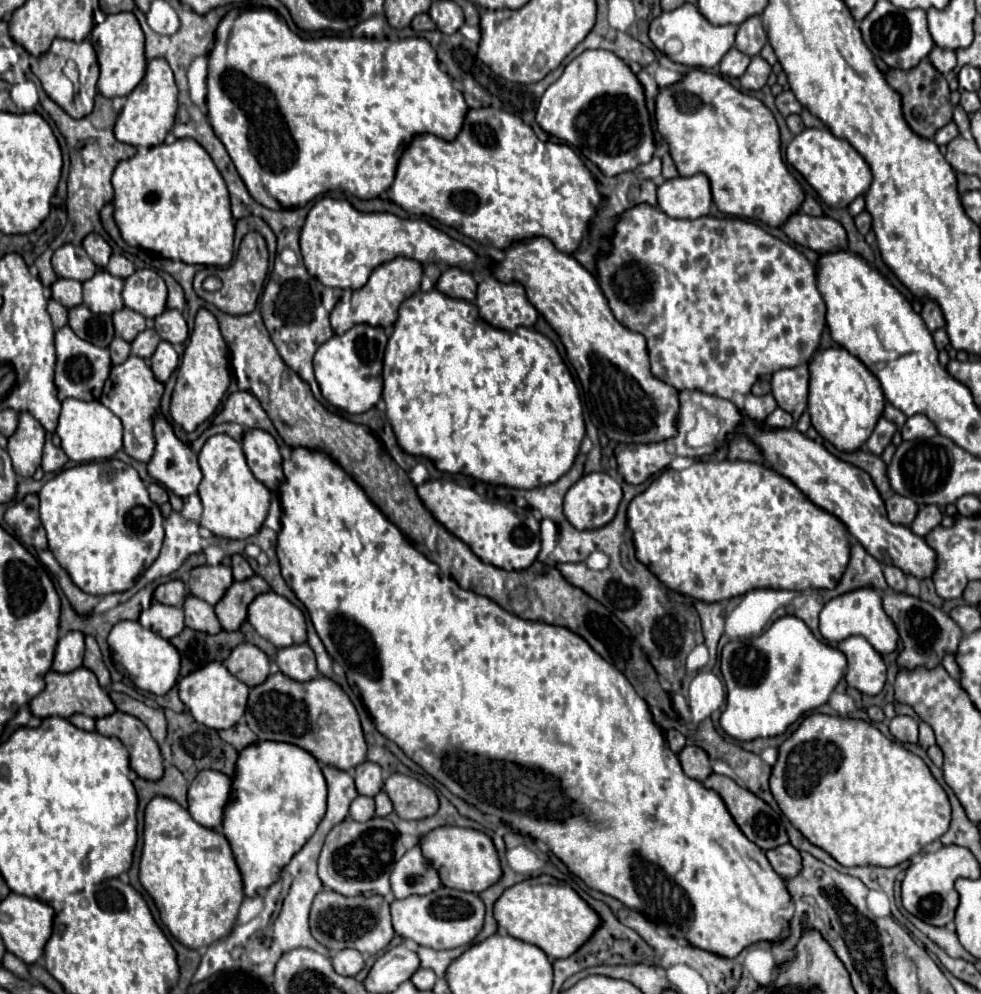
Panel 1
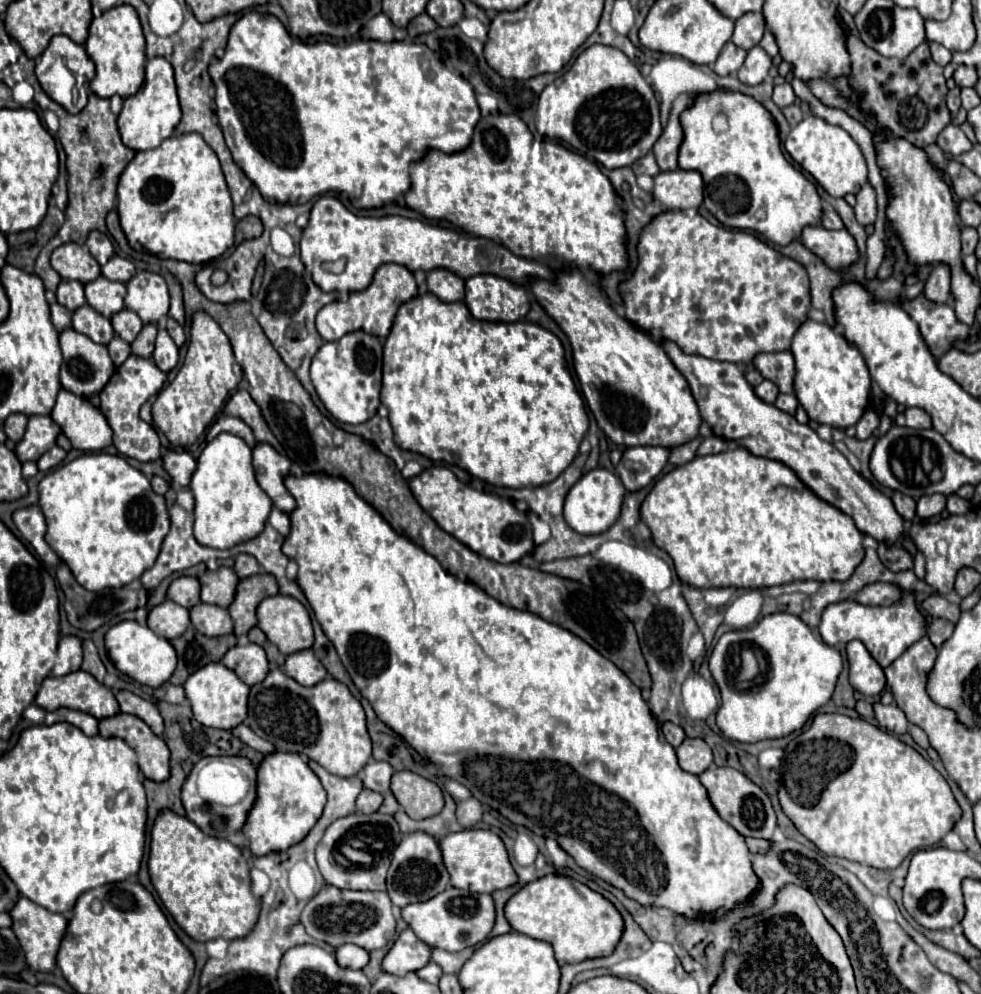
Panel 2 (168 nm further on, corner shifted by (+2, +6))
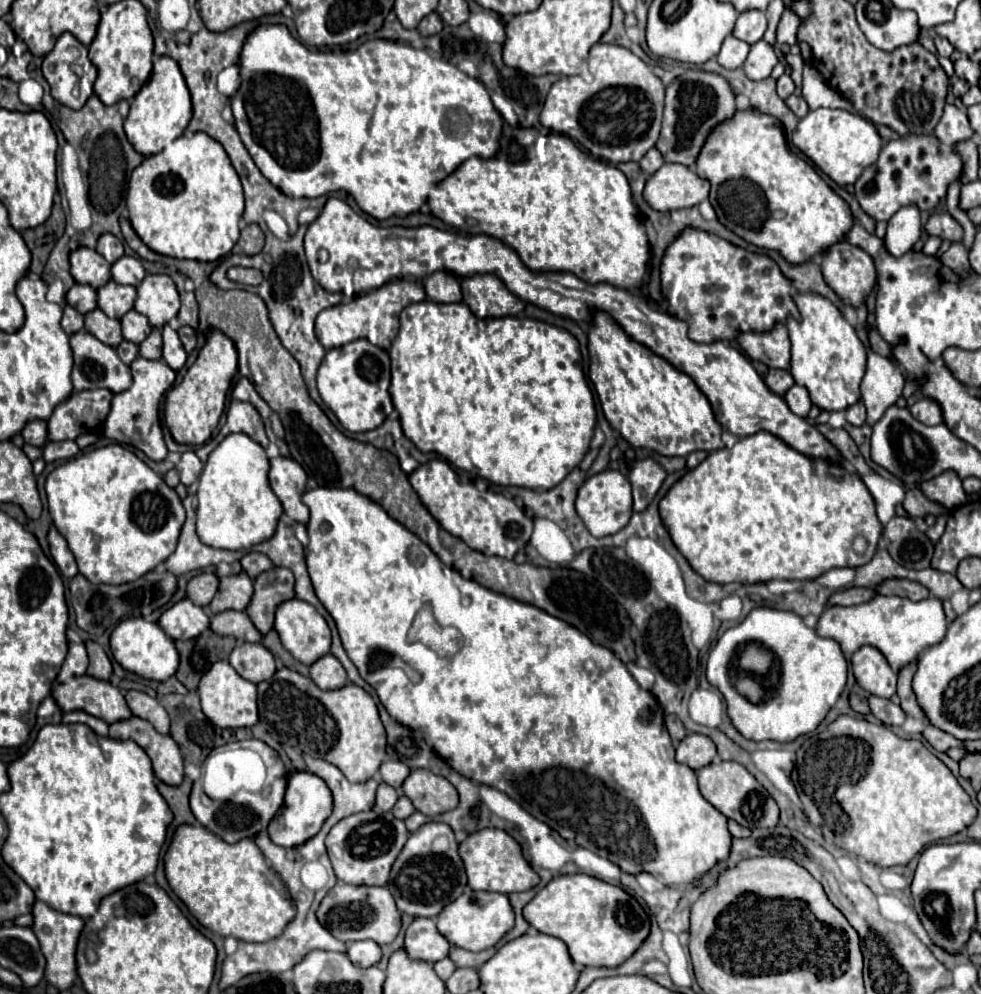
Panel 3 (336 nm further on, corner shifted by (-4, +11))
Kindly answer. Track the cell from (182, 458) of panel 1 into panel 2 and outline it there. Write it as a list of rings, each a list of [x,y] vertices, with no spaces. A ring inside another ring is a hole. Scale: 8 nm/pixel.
[[[169,452],[163,458],[163,466],[165,466],[165,470],[171,476],[171,482],[175,486],[181,486],[181,488],[189,486],[191,476],[195,472],[193,456],[189,456],[187,452]]]

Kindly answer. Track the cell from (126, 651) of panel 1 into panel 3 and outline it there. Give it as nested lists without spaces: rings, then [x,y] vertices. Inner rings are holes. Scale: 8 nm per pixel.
[[[143,617],[123,619],[113,629],[113,633],[111,633],[111,653],[123,669],[137,673],[143,679],[167,681],[169,677],[175,675],[175,671],[179,667],[179,653],[177,653],[173,639],[167,637],[157,623],[149,623]]]

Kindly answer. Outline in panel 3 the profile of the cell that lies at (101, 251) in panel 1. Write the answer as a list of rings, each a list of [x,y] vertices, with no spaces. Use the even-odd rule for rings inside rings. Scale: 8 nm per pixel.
[[[111,233],[101,235],[95,249],[97,249],[97,253],[103,255],[109,263],[115,263],[119,257],[123,257],[123,243],[121,243],[115,235],[111,235]]]

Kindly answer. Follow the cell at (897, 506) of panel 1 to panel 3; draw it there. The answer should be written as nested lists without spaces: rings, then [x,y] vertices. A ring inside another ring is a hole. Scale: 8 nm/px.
[[[909,489],[905,493],[905,501],[903,501],[903,509],[911,515],[911,517],[925,517],[929,513],[939,515],[945,509],[941,505],[935,505],[933,501],[927,501],[927,497],[923,497],[923,493],[919,489]]]

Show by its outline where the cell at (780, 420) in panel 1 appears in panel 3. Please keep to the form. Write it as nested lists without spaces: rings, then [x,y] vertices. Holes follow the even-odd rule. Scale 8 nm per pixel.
[[[793,385],[787,393],[785,393],[785,403],[789,405],[789,409],[795,413],[795,415],[801,415],[805,417],[811,409],[811,399],[809,399],[809,393],[805,387],[801,385]]]

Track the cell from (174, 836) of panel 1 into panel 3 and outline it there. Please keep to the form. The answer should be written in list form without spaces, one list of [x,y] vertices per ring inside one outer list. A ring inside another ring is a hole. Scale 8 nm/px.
[[[179,825],[165,853],[165,877],[189,913],[221,937],[261,943],[277,937],[295,915],[283,881],[271,873],[251,839],[227,843],[203,825]]]

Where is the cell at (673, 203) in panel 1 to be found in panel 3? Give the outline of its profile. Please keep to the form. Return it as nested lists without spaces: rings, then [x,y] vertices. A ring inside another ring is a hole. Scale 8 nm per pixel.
[[[665,163],[645,183],[643,197],[657,211],[695,207],[709,195],[709,181],[685,165]]]

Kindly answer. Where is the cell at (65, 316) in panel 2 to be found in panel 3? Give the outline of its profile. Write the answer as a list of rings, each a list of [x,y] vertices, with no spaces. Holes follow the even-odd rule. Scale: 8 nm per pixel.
[[[65,305],[61,327],[67,335],[73,335],[73,333],[81,331],[83,329],[83,315],[79,311],[75,311],[71,305]]]

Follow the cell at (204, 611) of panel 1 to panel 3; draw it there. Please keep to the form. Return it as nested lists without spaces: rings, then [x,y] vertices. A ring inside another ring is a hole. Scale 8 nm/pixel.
[[[221,611],[211,617],[211,631],[219,635],[233,635],[237,639],[249,641],[249,643],[259,643],[261,633],[255,629],[251,623],[249,615],[245,611]]]

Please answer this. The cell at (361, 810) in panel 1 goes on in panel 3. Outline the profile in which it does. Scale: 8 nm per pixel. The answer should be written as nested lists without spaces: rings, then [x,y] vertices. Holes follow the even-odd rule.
[[[379,783],[379,787],[377,787],[377,795],[375,795],[375,811],[379,811],[379,813],[385,813],[385,811],[391,811],[391,807],[395,805],[395,801],[397,801],[397,797],[399,797],[399,793],[393,789],[393,787],[389,787],[387,783]]]

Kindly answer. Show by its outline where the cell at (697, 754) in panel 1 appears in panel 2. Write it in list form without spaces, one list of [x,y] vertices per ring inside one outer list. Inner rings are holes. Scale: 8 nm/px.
[[[685,738],[681,746],[675,748],[675,752],[679,758],[679,766],[691,774],[701,774],[713,764],[711,748],[701,738]]]

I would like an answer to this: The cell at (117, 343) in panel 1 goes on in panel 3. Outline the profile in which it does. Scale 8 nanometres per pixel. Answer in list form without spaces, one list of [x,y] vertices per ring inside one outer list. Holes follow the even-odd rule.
[[[125,339],[119,343],[119,347],[117,347],[115,351],[119,353],[121,361],[127,363],[127,365],[129,365],[137,355],[139,355],[139,347],[137,347],[135,343],[131,343],[131,341],[125,341]]]

